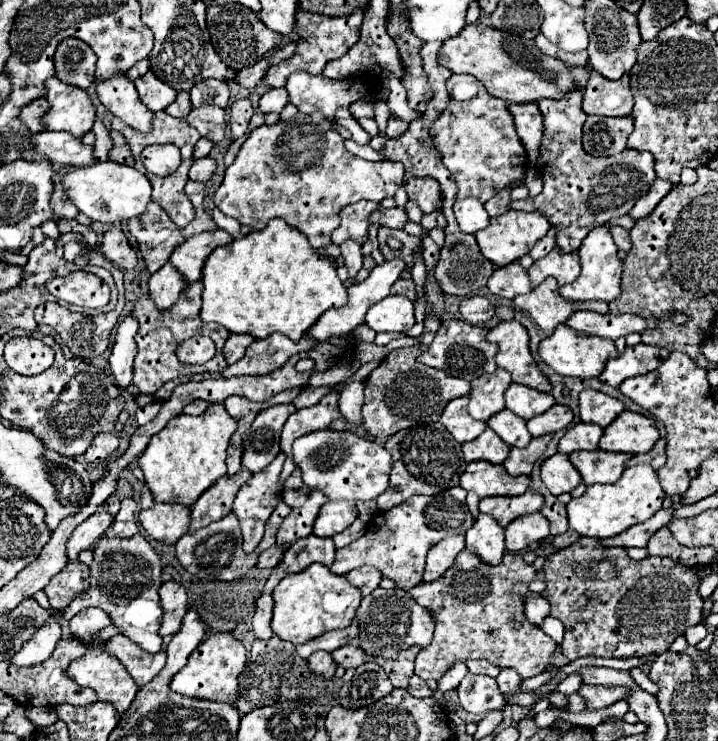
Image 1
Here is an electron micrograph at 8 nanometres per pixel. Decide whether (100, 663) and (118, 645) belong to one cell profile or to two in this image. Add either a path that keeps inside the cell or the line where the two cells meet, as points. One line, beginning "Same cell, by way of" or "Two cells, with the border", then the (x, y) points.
Two cells, with the border (103, 649), (120, 660), (126, 667), (127, 673), (131, 675), (140, 687)

